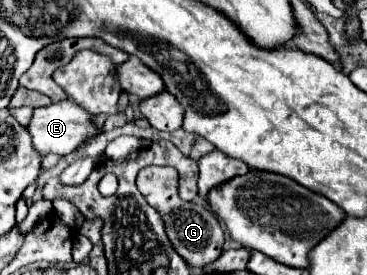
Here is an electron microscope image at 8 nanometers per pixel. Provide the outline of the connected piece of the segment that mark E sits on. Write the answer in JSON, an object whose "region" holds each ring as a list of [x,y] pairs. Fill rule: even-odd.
{"region":[[[69,99],[59,101],[59,103],[51,103],[47,107],[37,107],[33,109],[31,121],[27,125],[27,131],[33,139],[33,147],[35,151],[45,157],[49,153],[55,155],[67,155],[71,151],[75,151],[79,147],[79,143],[91,135],[95,135],[95,127],[91,125],[91,115],[83,109],[79,109],[75,103],[71,103]]]}

